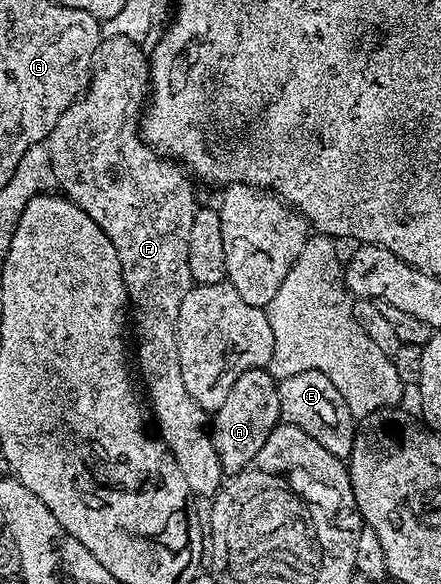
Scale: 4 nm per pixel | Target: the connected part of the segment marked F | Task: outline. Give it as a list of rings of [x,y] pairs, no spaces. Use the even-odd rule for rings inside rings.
[[[131,38],[102,39],[93,59],[88,88],[78,96],[77,101],[67,106],[67,110],[63,110],[59,122],[49,134],[47,147],[53,157],[56,187],[72,204],[82,208],[96,222],[99,230],[103,230],[103,234],[111,238],[111,246],[115,246],[119,254],[123,282],[131,305],[131,328],[132,331],[133,328],[137,331],[135,368],[139,376],[141,371],[140,379],[151,405],[156,431],[171,450],[179,470],[183,470],[183,478],[187,478],[190,493],[209,498],[222,487],[221,463],[219,454],[215,454],[207,414],[199,406],[199,402],[195,402],[195,398],[187,394],[187,386],[183,386],[183,370],[179,370],[177,349],[179,306],[181,300],[187,298],[189,289],[194,287],[189,265],[189,247],[191,226],[195,222],[199,201],[197,192],[193,189],[194,177],[185,165],[160,156],[141,136],[141,117],[146,111],[150,92],[149,57],[146,49]]]

